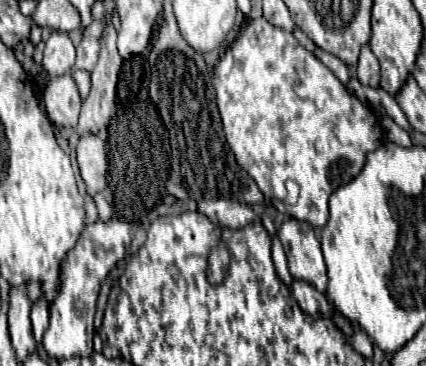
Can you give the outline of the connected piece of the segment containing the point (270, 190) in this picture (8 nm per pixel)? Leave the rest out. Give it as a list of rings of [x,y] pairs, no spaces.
[[[258,17],[258,19],[250,19],[248,25],[240,31],[238,39],[226,49],[226,53],[222,55],[222,59],[216,63],[214,67],[214,77],[212,77],[212,85],[216,89],[216,105],[220,109],[220,117],[222,117],[222,125],[224,125],[224,133],[226,133],[226,141],[236,157],[236,163],[256,181],[258,189],[264,193],[266,199],[270,201],[282,201],[286,197],[286,187],[284,187],[284,181],[286,179],[294,179],[298,185],[300,185],[300,201],[290,207],[290,215],[296,217],[298,221],[304,221],[304,223],[310,223],[312,227],[320,229],[326,225],[328,221],[328,197],[332,195],[332,191],[336,191],[338,187],[350,183],[354,177],[360,175],[360,171],[364,169],[366,165],[366,155],[376,151],[382,141],[384,141],[384,133],[382,133],[382,125],[376,117],[376,113],[370,109],[370,105],[362,103],[354,93],[348,91],[348,87],[320,61],[316,59],[312,53],[308,53],[292,33],[286,33],[278,27],[274,27],[266,17]]]

